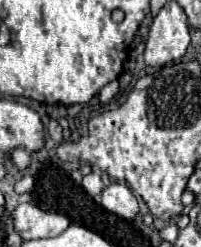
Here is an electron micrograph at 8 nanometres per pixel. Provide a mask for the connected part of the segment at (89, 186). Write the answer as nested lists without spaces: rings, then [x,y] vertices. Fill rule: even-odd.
[[[88,173],[84,179],[82,179],[82,187],[84,187],[84,191],[88,193],[88,195],[100,195],[100,191],[104,189],[104,181],[102,181],[102,177],[98,175],[98,173]]]

